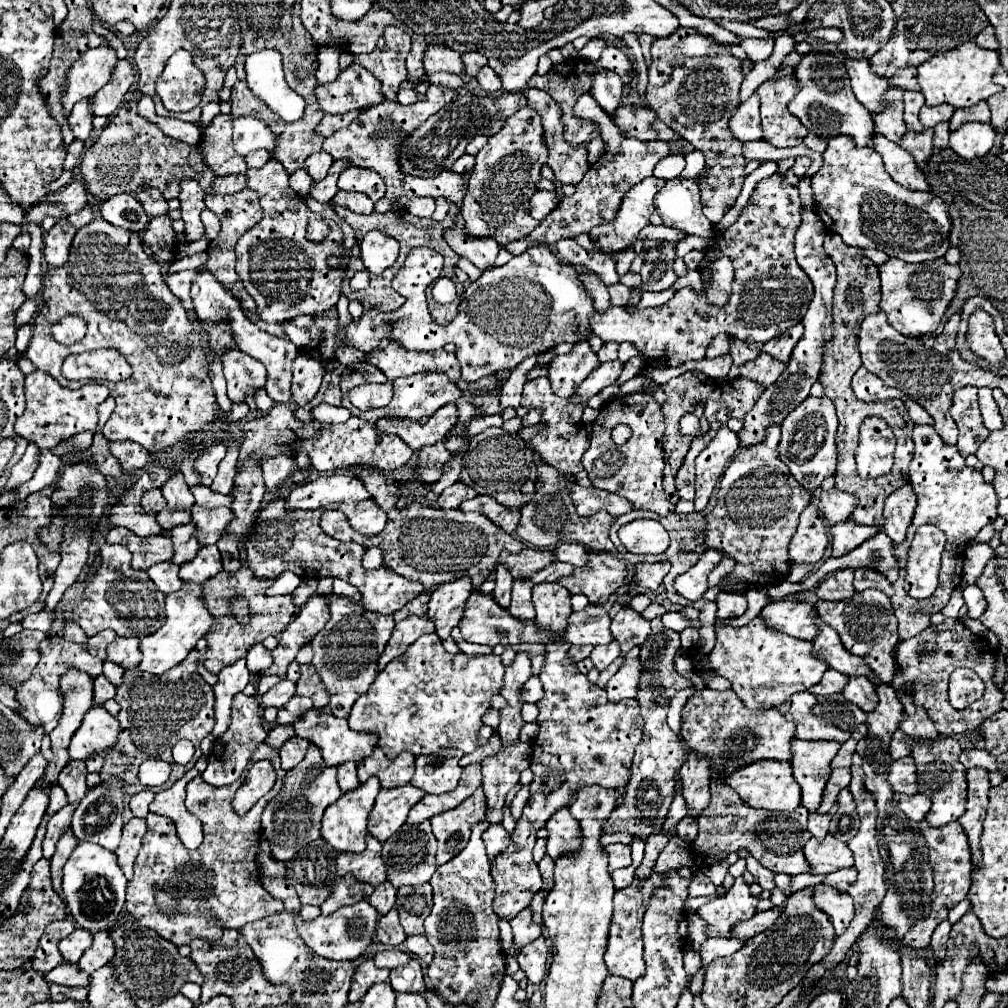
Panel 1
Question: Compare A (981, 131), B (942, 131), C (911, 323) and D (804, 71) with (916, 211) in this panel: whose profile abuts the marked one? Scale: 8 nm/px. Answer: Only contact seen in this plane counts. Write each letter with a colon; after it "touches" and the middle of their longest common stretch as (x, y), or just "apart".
A: apart
B: apart
C: touches (913, 262)
D: touches (852, 140)

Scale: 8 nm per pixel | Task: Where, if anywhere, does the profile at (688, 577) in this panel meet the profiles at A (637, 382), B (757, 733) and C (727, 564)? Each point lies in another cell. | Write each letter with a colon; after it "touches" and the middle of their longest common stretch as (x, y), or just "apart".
A: apart
B: apart
C: touches (711, 571)

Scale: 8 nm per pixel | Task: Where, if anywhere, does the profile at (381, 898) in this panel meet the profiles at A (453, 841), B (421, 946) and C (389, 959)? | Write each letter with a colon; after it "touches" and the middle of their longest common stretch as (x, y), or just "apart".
A: apart
B: apart
C: apart

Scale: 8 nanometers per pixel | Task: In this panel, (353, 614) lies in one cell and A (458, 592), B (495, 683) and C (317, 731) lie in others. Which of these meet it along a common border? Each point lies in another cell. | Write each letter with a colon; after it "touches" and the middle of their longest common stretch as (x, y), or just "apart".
A: apart
B: touches (361, 695)
C: touches (334, 715)

